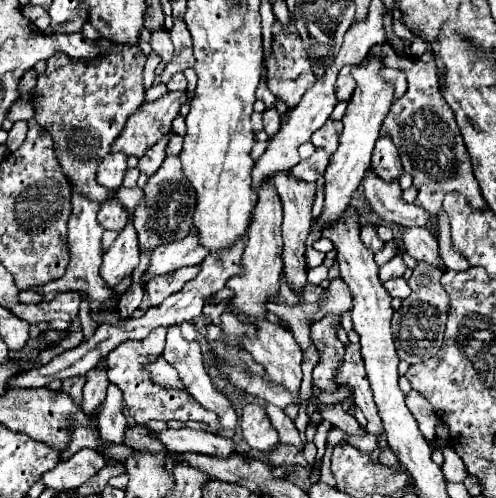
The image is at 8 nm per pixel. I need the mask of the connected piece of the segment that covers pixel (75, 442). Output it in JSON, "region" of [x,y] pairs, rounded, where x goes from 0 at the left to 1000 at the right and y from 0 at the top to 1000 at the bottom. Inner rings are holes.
{"region":[[[169,851],[169,855],[153,855],[149,876],[145,876],[145,888],[141,888],[137,904],[125,908],[125,920],[141,920],[149,908],[157,908],[157,904],[165,904],[165,900],[190,900],[190,904],[202,904],[202,896],[198,896],[198,880],[194,880],[190,867],[177,859],[177,851]]]}

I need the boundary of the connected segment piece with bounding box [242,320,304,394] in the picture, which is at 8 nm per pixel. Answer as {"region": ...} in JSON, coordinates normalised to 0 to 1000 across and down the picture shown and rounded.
{"region":[[[524,643],[516,683],[496,683],[488,695],[524,727],[544,759],[544,767],[573,775],[585,791],[601,791],[609,767],[609,723],[613,707],[593,675],[560,651]]]}

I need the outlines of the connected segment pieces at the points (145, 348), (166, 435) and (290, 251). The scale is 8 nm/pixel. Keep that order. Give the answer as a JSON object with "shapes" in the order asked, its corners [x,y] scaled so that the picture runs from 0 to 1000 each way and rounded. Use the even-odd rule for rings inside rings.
{"shapes":[[[[315,659],[298,671],[298,679],[282,683],[282,687],[246,687],[238,691],[218,715],[214,715],[214,731],[218,731],[218,759],[222,767],[230,767],[246,791],[250,791],[250,807],[262,823],[262,835],[278,847],[290,851],[298,843],[363,843],[363,847],[379,847],[379,843],[395,843],[395,847],[415,847],[423,859],[444,863],[444,847],[435,843],[431,827],[411,823],[403,811],[395,811],[395,803],[387,803],[387,795],[371,783],[335,783],[323,775],[310,775],[302,755],[286,743],[290,723],[310,723],[315,715],[327,711],[331,703],[331,679],[335,679],[335,663],[339,659]]],[[[335,859],[327,867],[306,867],[315,884],[323,884],[339,908],[407,908],[431,916],[464,916],[476,904],[464,880],[448,880],[431,867],[383,863],[383,859]]],[[[569,341],[556,345],[548,353],[548,365],[560,382],[560,394],[569,402],[573,414],[573,446],[569,446],[569,478],[573,478],[573,506],[569,506],[569,522],[573,522],[573,562],[585,570],[585,578],[597,590],[609,590],[613,574],[621,570],[617,562],[617,522],[613,522],[613,506],[617,506],[617,478],[625,470],[625,454],[629,454],[629,410],[633,410],[633,386],[637,386],[637,365],[617,365],[617,361],[601,361],[589,357],[585,341]]]]}

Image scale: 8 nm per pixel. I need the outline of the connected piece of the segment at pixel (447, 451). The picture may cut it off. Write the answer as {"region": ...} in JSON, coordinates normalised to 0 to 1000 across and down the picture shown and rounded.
{"region":[[[907,896],[877,900],[895,912],[891,948],[895,948],[899,964],[903,964],[903,968],[935,968],[935,964],[940,964],[940,956],[944,956],[944,948],[940,948],[940,940],[935,940],[935,932],[931,932],[927,916],[923,916]]]}

